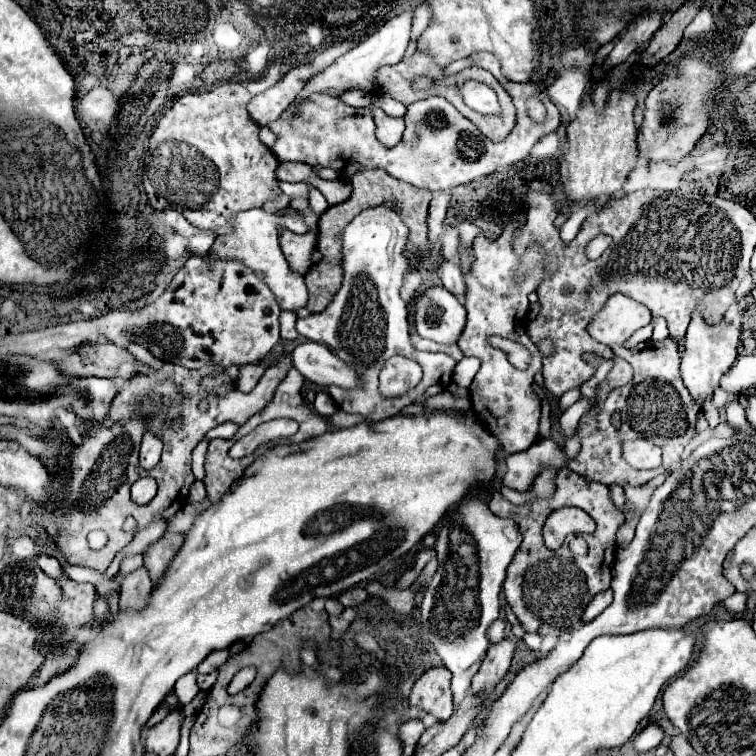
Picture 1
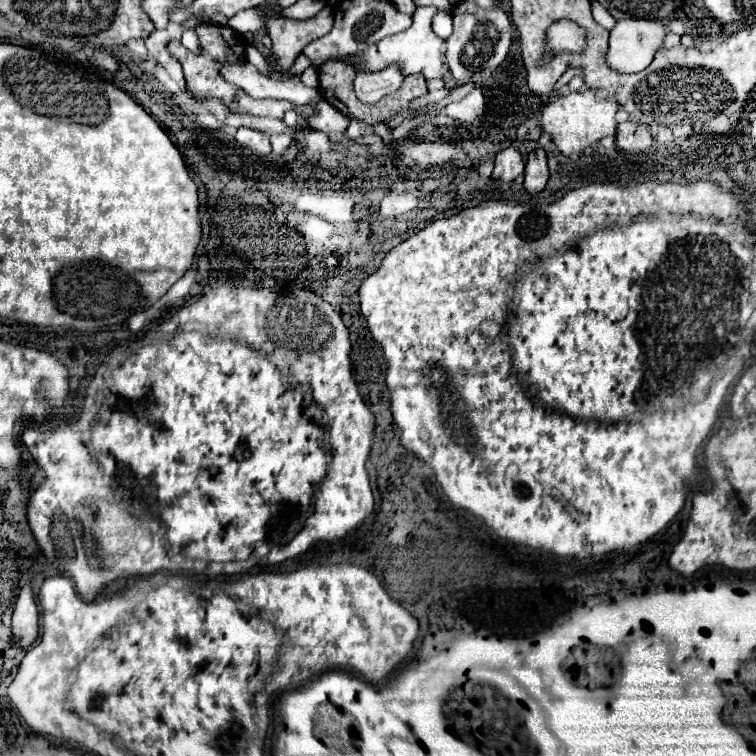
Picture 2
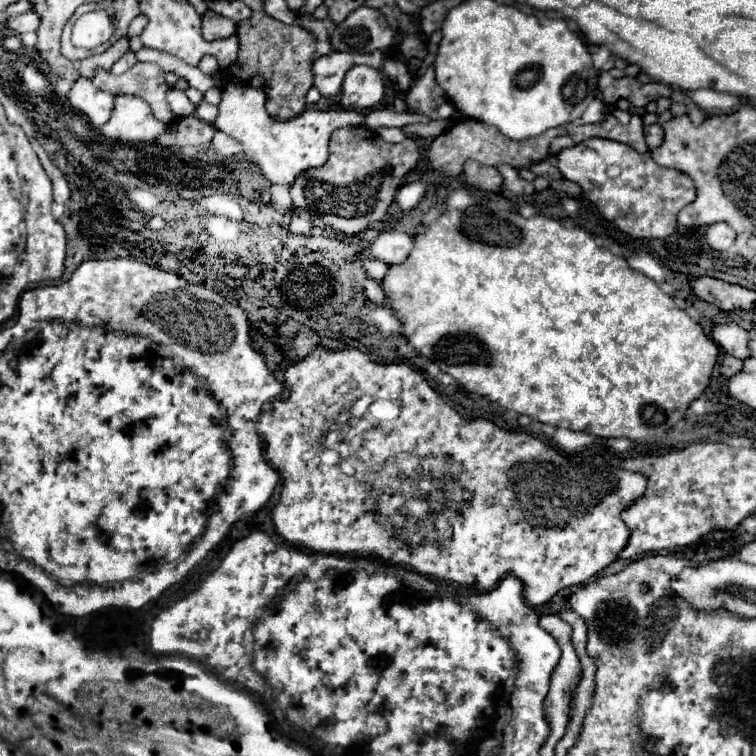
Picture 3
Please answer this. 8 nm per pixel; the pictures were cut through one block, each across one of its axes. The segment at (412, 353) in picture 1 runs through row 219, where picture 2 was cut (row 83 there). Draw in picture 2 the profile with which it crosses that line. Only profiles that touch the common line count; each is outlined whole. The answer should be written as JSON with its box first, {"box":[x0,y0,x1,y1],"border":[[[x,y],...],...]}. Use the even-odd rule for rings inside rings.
{"box":[354,70,404,104],"border":[[[384,70],[388,74],[360,74],[354,80],[354,92],[364,104],[376,104],[386,94],[398,90],[404,76],[394,74],[394,70]]]}

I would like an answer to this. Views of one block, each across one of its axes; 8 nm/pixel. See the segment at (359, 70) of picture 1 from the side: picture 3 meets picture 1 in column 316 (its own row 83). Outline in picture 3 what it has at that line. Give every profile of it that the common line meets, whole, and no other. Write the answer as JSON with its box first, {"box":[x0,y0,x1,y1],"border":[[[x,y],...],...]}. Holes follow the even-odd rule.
{"box":[66,78,114,128],"border":[[[78,78],[74,86],[70,88],[66,100],[70,102],[72,108],[76,108],[88,122],[90,126],[98,128],[108,122],[110,110],[114,104],[114,96],[108,92],[98,90],[92,80],[88,78]]]}

